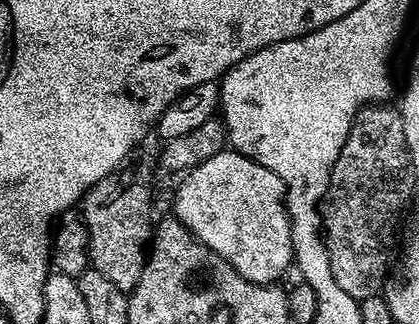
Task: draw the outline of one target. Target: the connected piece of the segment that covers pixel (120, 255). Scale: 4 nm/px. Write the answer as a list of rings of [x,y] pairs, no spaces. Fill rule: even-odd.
[[[138,155],[134,156],[136,167],[124,166],[109,177],[97,181],[97,185],[90,187],[81,200],[81,214],[89,233],[87,252],[91,258],[90,266],[97,273],[102,273],[108,281],[113,281],[113,285],[117,285],[117,289],[128,293],[137,285],[137,281],[141,281],[141,269],[145,269],[147,252],[153,234],[151,187],[147,184],[151,179],[151,167],[147,164],[145,156]]]

